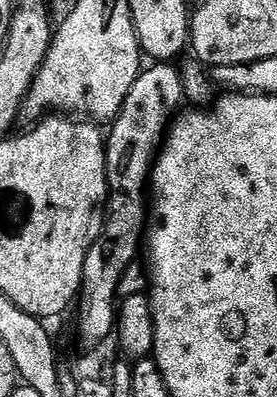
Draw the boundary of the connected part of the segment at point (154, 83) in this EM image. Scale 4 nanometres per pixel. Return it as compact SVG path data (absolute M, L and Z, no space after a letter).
M150 64L138 75L136 84L132 84L132 92L128 92L128 100L124 100L124 108L120 108L106 138L106 205L104 207L104 221L102 235L88 248L88 256L84 260L84 276L82 289L76 302L78 310L78 334L87 342L90 348L101 347L106 337L113 335L118 321L116 299L118 289L122 286L122 277L126 269L134 262L134 257L140 254L140 243L144 238L144 231L148 225L148 179L154 168L154 160L163 145L164 139L172 125L172 119L179 113L184 102L182 76L177 65Z

